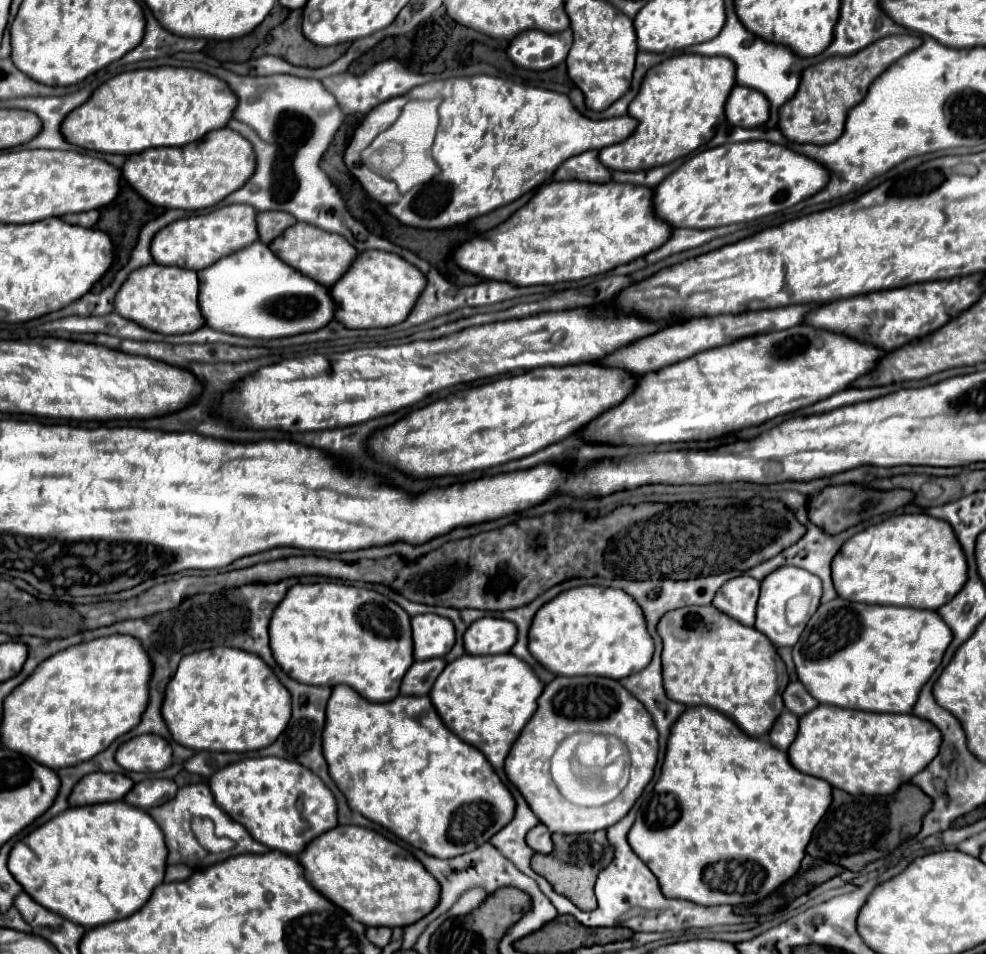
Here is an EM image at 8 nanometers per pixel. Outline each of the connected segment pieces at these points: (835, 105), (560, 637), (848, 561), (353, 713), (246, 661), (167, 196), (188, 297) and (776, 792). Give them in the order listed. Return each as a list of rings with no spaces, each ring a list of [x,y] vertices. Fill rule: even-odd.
[[[890,35],[884,39],[874,41],[866,49],[854,55],[846,57],[828,57],[826,61],[818,65],[810,65],[804,69],[800,79],[800,89],[796,95],[782,105],[780,109],[780,129],[782,133],[796,143],[814,143],[824,145],[836,141],[844,131],[844,121],[848,111],[858,105],[870,83],[884,73],[894,61],[898,61],[902,55],[914,51],[918,45],[922,45],[922,37],[916,35]]]
[[[584,585],[560,593],[536,613],[530,627],[530,653],[556,675],[602,675],[610,679],[624,679],[630,673],[642,671],[650,663],[654,641],[646,629],[644,613],[634,597],[622,589]]]
[[[906,513],[848,539],[834,557],[832,579],[844,599],[936,611],[964,587],[968,565],[950,523],[924,513]]]
[[[338,685],[332,689],[328,701],[322,747],[330,775],[346,795],[350,809],[386,827],[428,855],[448,859],[474,851],[474,847],[490,841],[514,817],[516,801],[508,787],[476,747],[470,747],[444,727],[428,695],[398,695],[386,703],[370,703],[352,687]]]
[[[214,647],[186,655],[166,687],[162,717],[176,743],[194,751],[246,753],[272,745],[292,715],[290,691],[254,653]]]
[[[216,129],[184,147],[148,149],[130,155],[122,167],[124,179],[152,205],[166,209],[200,211],[220,203],[226,195],[238,191],[256,171],[256,153],[252,143],[232,129]]]
[[[152,263],[150,267],[142,267],[126,279],[126,285],[120,287],[116,295],[116,313],[164,335],[182,335],[198,331],[206,325],[200,305],[198,305],[198,277],[190,269],[164,267]]]
[[[688,707],[682,713],[682,719],[678,719],[678,723],[674,723],[674,731],[670,733],[670,743],[666,747],[662,775],[654,787],[654,793],[656,795],[650,801],[646,813],[640,815],[640,819],[636,819],[636,823],[632,825],[630,833],[628,833],[628,843],[630,843],[632,851],[658,877],[660,889],[666,897],[686,899],[696,905],[724,905],[724,903],[740,905],[740,903],[756,903],[756,901],[762,901],[764,897],[768,897],[780,883],[784,883],[792,875],[796,875],[796,871],[800,869],[800,861],[806,855],[806,845],[812,839],[812,831],[832,803],[832,785],[830,783],[826,783],[818,777],[800,773],[798,769],[794,769],[790,765],[788,755],[784,751],[778,751],[768,741],[746,735],[730,717],[726,717],[724,713],[710,709],[710,707]]]

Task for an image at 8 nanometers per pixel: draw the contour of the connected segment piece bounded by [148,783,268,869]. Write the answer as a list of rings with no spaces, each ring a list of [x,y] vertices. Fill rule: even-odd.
[[[198,783],[198,785],[186,785],[186,787],[180,787],[178,789],[178,795],[172,799],[172,801],[166,801],[162,807],[152,807],[150,811],[150,817],[160,825],[160,829],[164,831],[164,837],[166,837],[166,845],[168,845],[168,863],[170,865],[176,865],[176,863],[184,863],[188,865],[190,869],[204,869],[206,865],[214,865],[214,861],[222,861],[224,859],[224,853],[210,853],[206,851],[196,835],[192,833],[192,819],[194,817],[200,817],[200,819],[212,819],[214,821],[214,833],[216,835],[226,835],[228,839],[232,839],[236,845],[228,851],[232,855],[240,855],[240,853],[266,853],[268,847],[264,847],[262,843],[258,843],[256,839],[252,839],[252,835],[238,823],[234,823],[234,819],[230,819],[214,801],[214,795],[210,791],[210,787],[206,783]]]

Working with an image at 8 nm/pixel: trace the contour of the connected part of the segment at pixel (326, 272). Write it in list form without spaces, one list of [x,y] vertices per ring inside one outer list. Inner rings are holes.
[[[296,223],[294,227],[286,229],[284,235],[280,235],[278,239],[274,239],[270,243],[270,249],[290,267],[298,269],[300,273],[316,279],[318,283],[332,287],[354,263],[358,251],[338,233],[328,233],[322,231],[310,223]]]

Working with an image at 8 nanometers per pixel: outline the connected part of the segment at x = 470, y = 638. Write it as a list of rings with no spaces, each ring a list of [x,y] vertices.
[[[482,617],[474,621],[466,635],[464,647],[466,653],[488,655],[488,653],[508,653],[518,637],[518,629],[512,621],[500,617]]]

